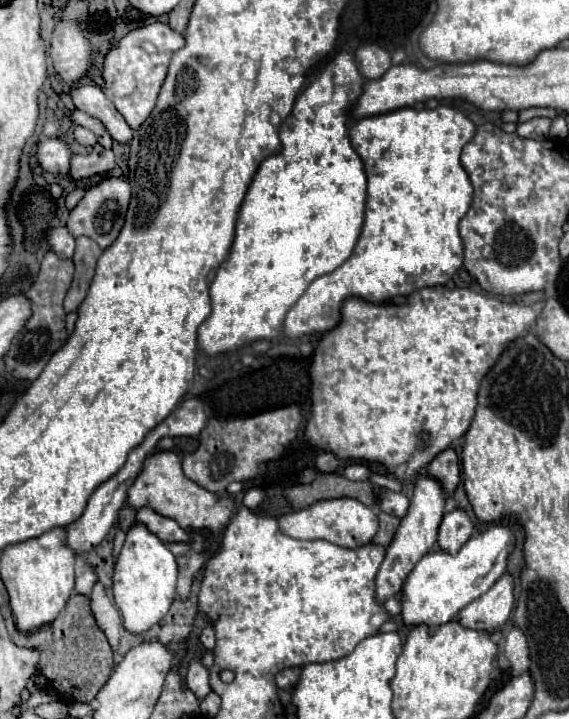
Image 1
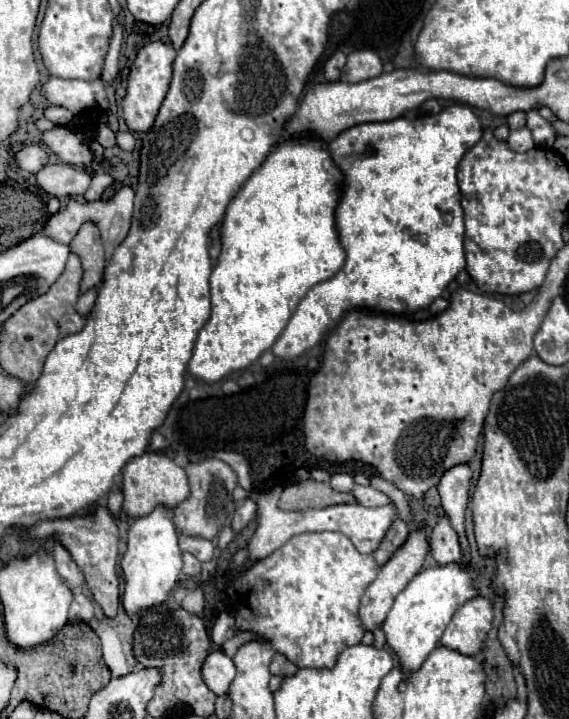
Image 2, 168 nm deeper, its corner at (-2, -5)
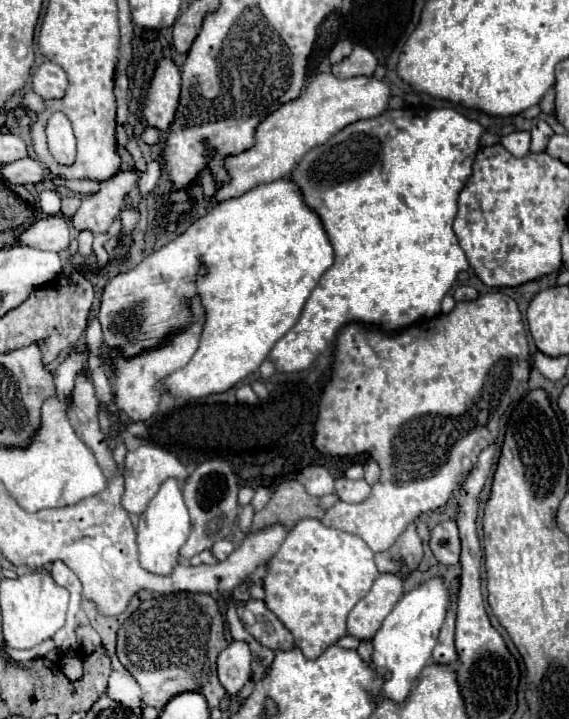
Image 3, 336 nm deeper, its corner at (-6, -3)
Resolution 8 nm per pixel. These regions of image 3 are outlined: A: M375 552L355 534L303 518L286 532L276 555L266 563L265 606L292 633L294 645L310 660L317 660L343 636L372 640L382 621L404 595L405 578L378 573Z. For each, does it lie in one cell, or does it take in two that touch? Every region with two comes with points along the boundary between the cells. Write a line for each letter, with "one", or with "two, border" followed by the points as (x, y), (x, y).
A: two, border (379, 574), (371, 583), (368, 591), (347, 614), (346, 628), (349, 634)

